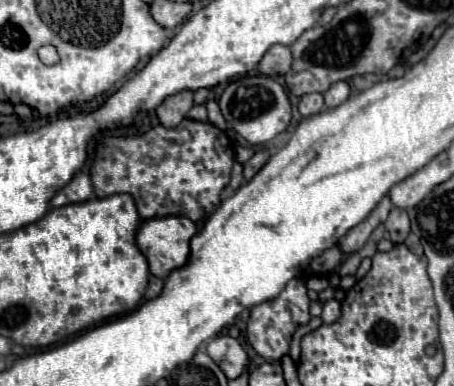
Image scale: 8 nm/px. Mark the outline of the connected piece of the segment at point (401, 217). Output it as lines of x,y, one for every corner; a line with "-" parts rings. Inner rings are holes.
393,207
389,217
387,217
387,221
385,221
385,227
387,227
393,243
403,243
407,239
407,235
409,235
409,217
407,217
407,211

